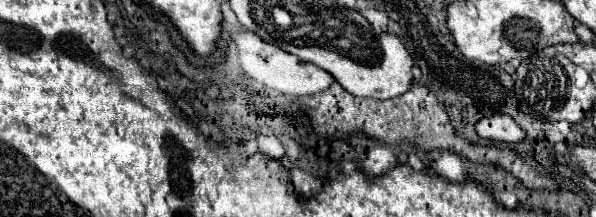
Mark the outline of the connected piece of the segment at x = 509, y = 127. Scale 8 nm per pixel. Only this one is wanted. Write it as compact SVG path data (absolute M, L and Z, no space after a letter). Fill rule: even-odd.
M508 115L484 117L474 127L476 127L478 137L488 139L488 141L496 141L496 143L522 141L524 139L524 131Z

